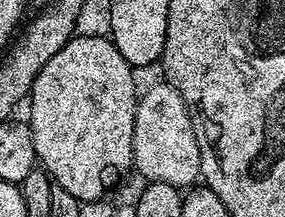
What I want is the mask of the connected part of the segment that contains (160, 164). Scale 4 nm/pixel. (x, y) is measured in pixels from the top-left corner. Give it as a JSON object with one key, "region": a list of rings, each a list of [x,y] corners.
{"region":[[[158,82],[154,88],[140,93],[135,110],[135,134],[133,135],[133,168],[141,171],[146,181],[167,182],[185,190],[198,183],[201,174],[199,142],[195,138],[189,108],[183,102],[179,90]]]}

